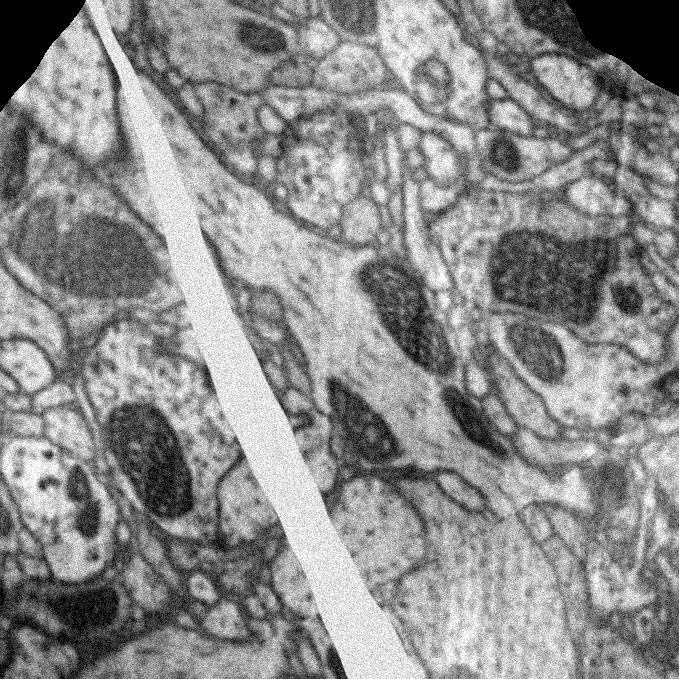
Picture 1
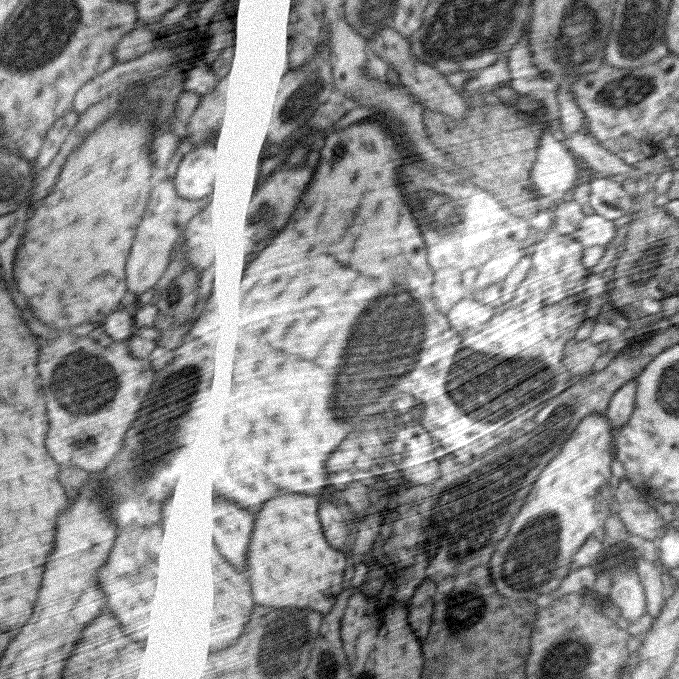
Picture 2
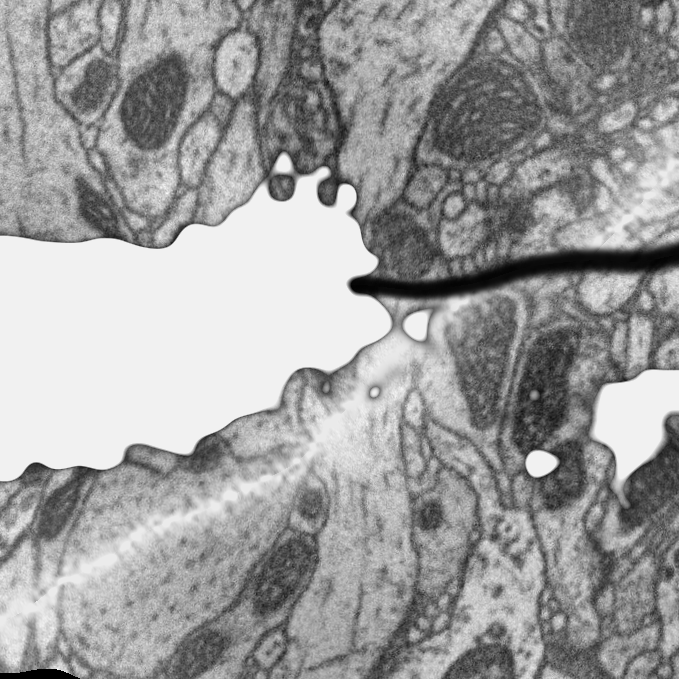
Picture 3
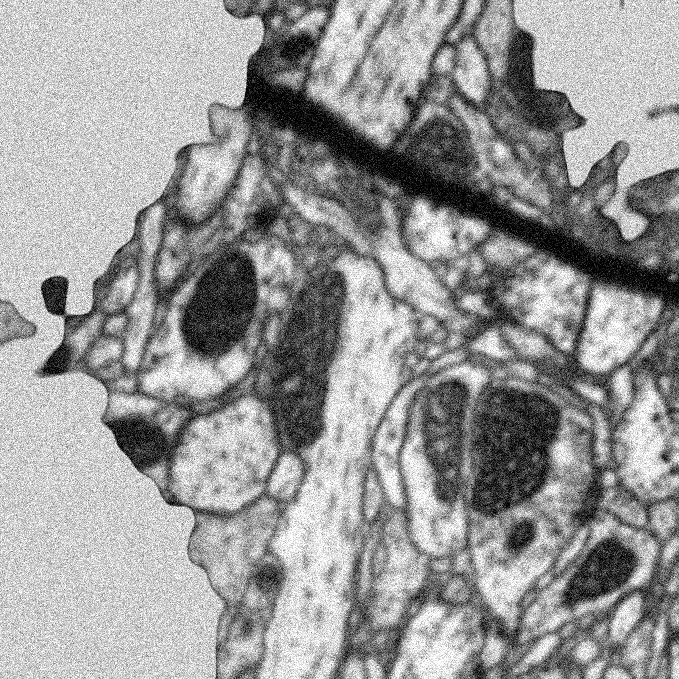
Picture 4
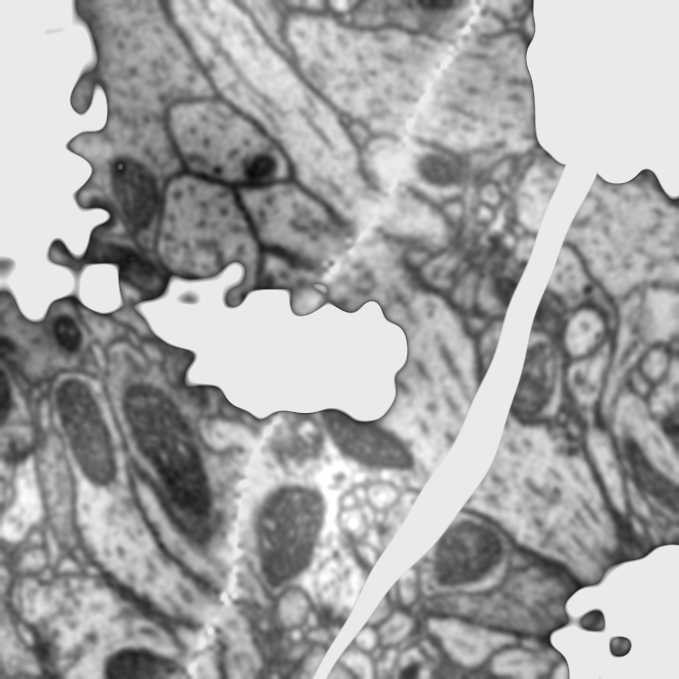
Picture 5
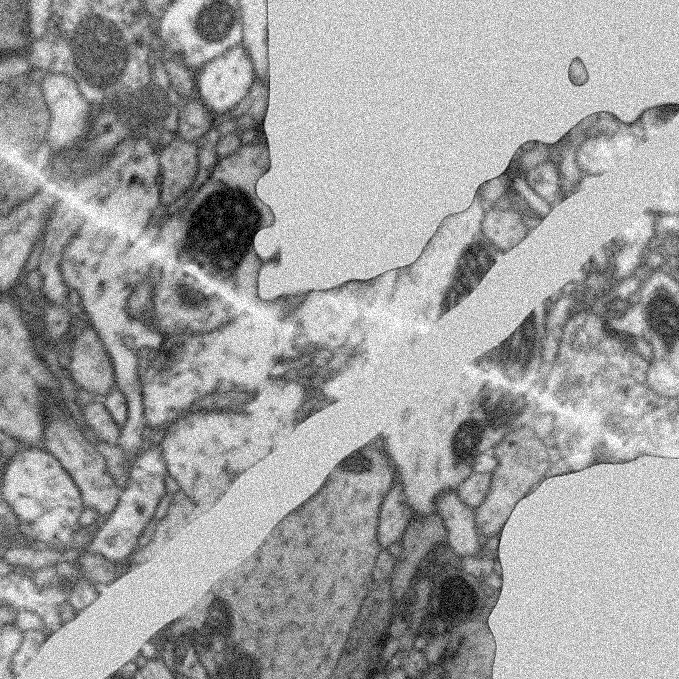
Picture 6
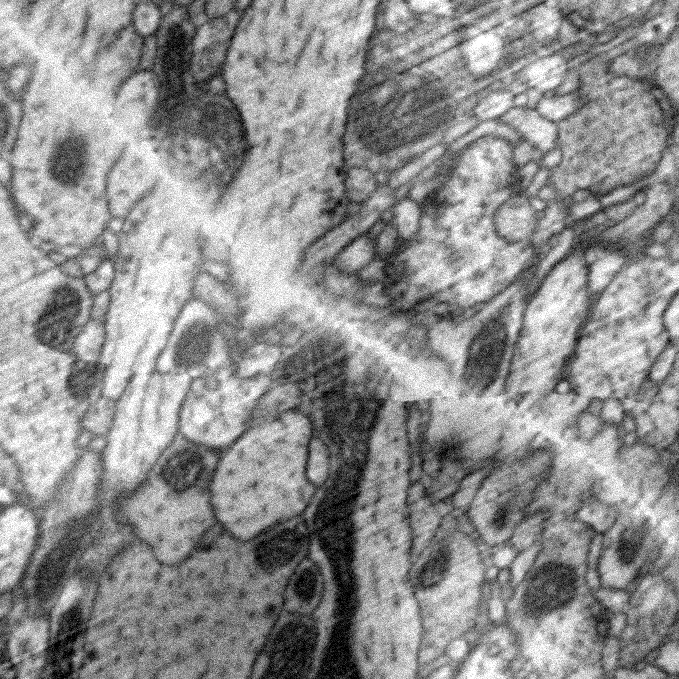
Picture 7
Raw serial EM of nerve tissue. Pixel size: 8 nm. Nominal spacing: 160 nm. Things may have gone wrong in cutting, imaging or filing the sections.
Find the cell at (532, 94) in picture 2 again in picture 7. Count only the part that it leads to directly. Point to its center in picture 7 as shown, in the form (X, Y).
(427, 0)

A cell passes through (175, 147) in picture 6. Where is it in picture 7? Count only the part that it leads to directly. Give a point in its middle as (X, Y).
(130, 178)

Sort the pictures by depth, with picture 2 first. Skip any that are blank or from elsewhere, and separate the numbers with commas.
2, 5, 7, 3, 4, 1, 6

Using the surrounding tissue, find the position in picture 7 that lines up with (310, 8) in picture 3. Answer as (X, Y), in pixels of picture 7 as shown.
(214, 38)

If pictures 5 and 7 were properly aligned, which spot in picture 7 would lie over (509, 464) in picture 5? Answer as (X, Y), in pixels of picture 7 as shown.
(279, 117)

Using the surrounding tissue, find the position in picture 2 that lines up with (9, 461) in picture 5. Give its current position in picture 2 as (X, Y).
(608, 595)

